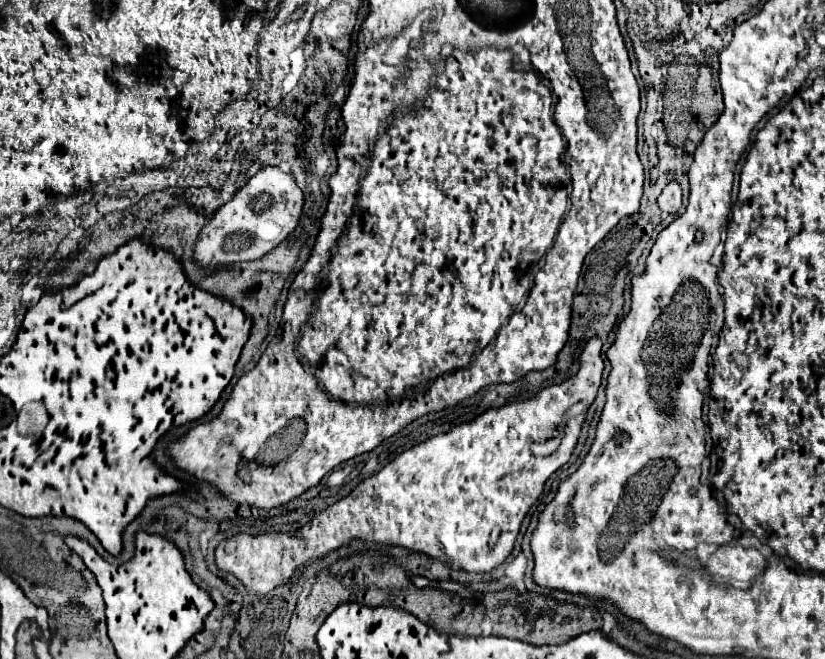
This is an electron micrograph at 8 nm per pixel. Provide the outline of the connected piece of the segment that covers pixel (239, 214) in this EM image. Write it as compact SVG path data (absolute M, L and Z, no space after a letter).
M261 168L201 228L195 240L193 260L201 268L205 266L215 268L233 262L261 258L269 250L279 246L297 228L301 210L303 210L303 192L297 188L293 176L279 168Z

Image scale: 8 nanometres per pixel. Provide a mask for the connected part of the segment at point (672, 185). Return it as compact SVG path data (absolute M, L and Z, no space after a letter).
M675 180L669 182L657 198L657 204L663 214L677 214L681 208L681 186Z

